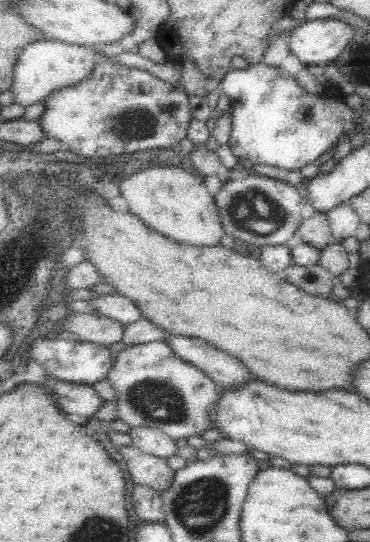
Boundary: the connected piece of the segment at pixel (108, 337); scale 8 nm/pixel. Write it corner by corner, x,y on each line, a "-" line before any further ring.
72,312
62,324
60,330
76,335
76,341
101,346
120,341
122,330
125,329
122,323
106,316
98,316
96,313

